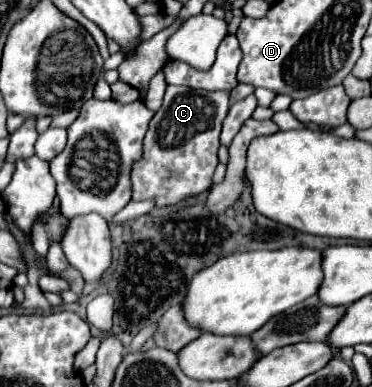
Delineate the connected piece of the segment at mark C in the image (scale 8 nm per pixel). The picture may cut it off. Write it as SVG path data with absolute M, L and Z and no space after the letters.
M168 85L164 103L152 117L142 141L142 157L132 165L132 199L150 199L156 209L164 209L198 197L210 189L212 175L218 165L218 135L228 109L228 91L216 93Z

